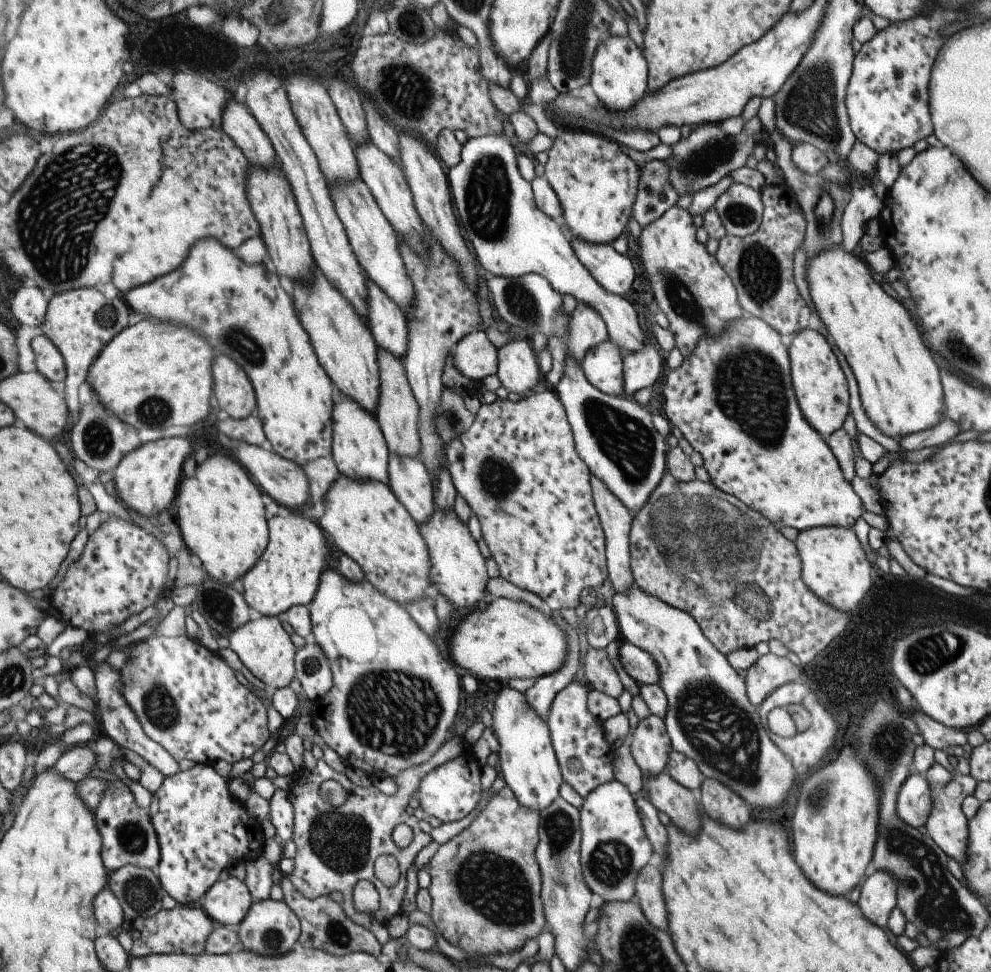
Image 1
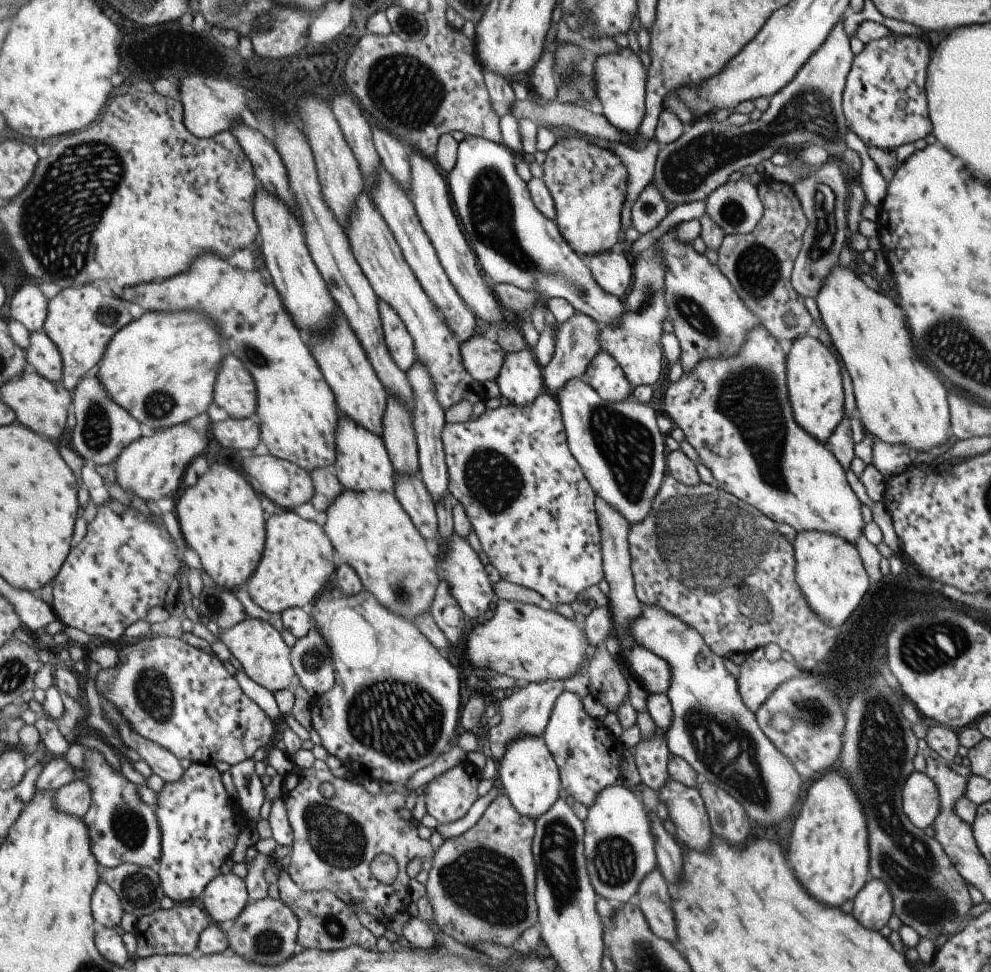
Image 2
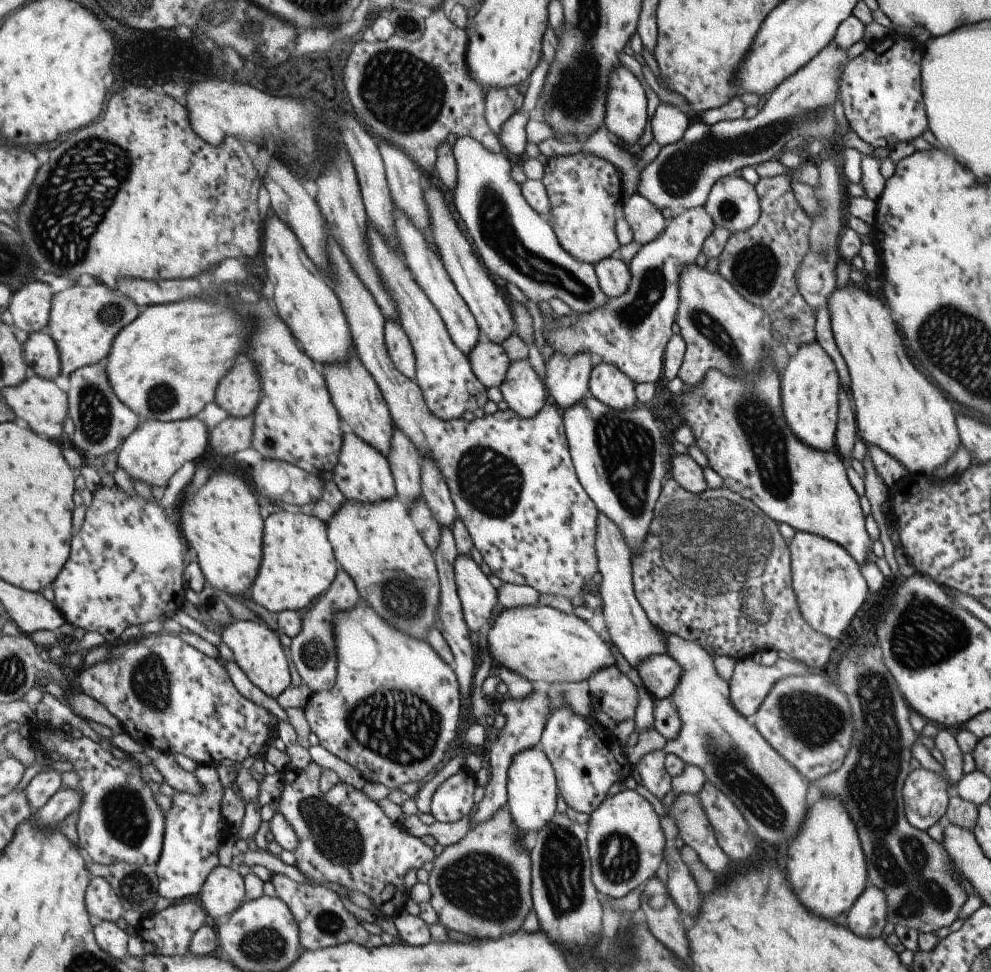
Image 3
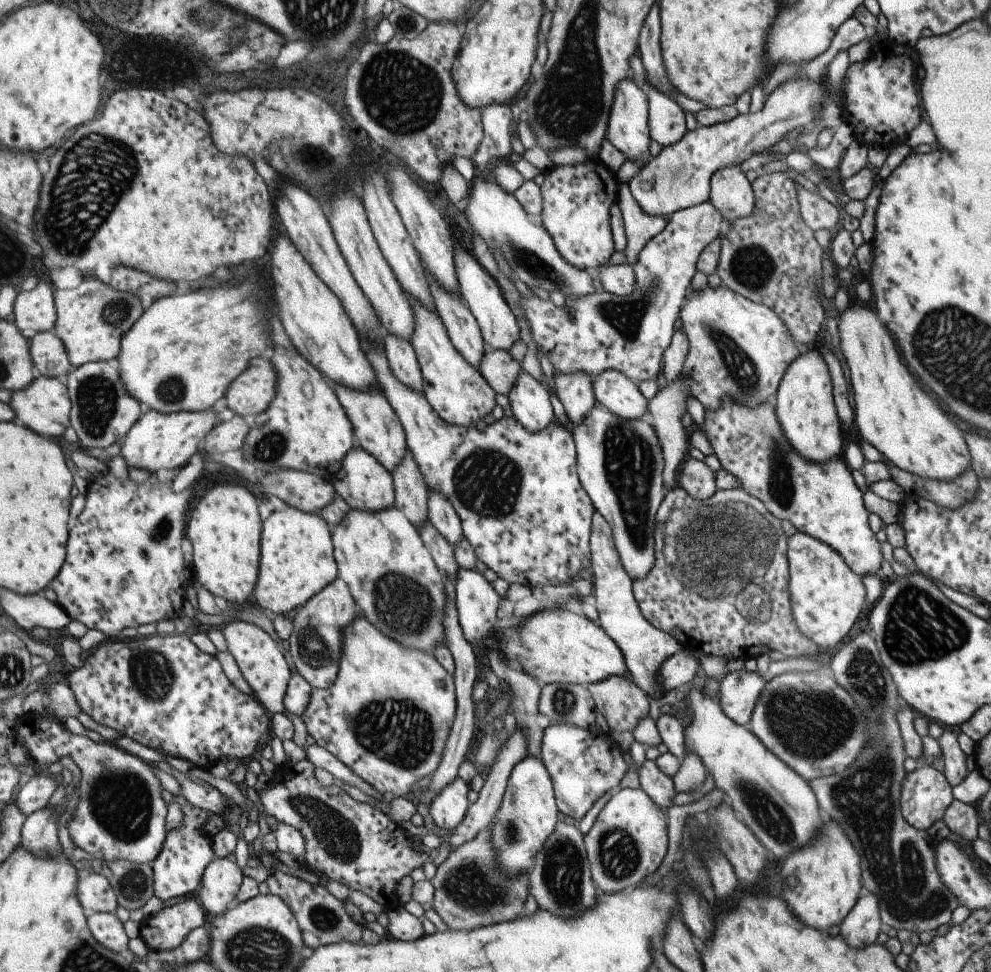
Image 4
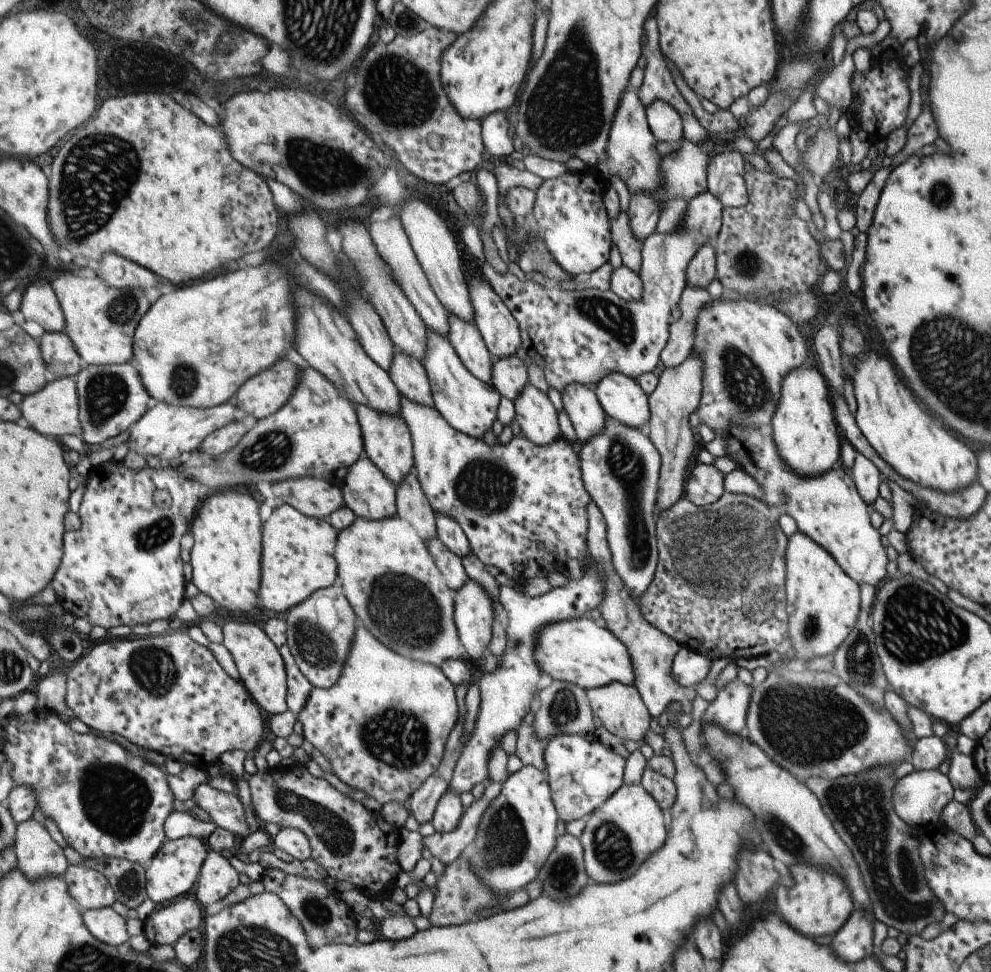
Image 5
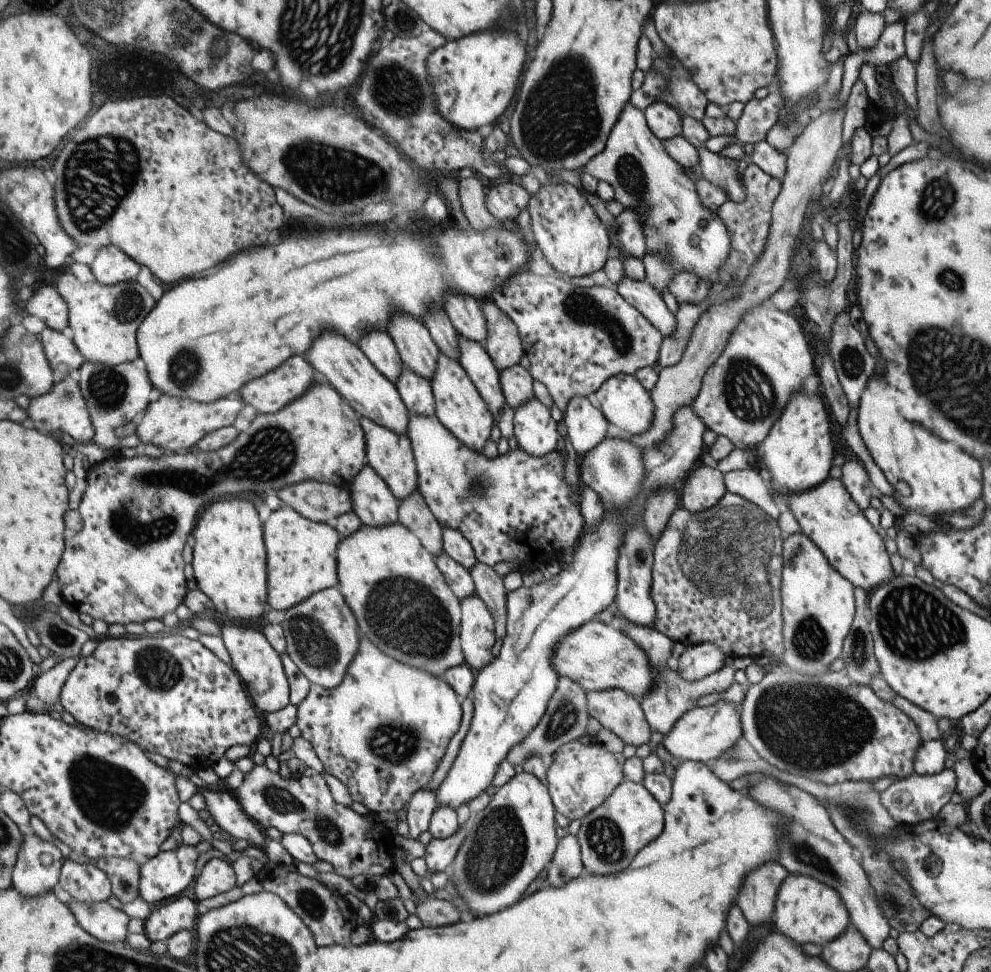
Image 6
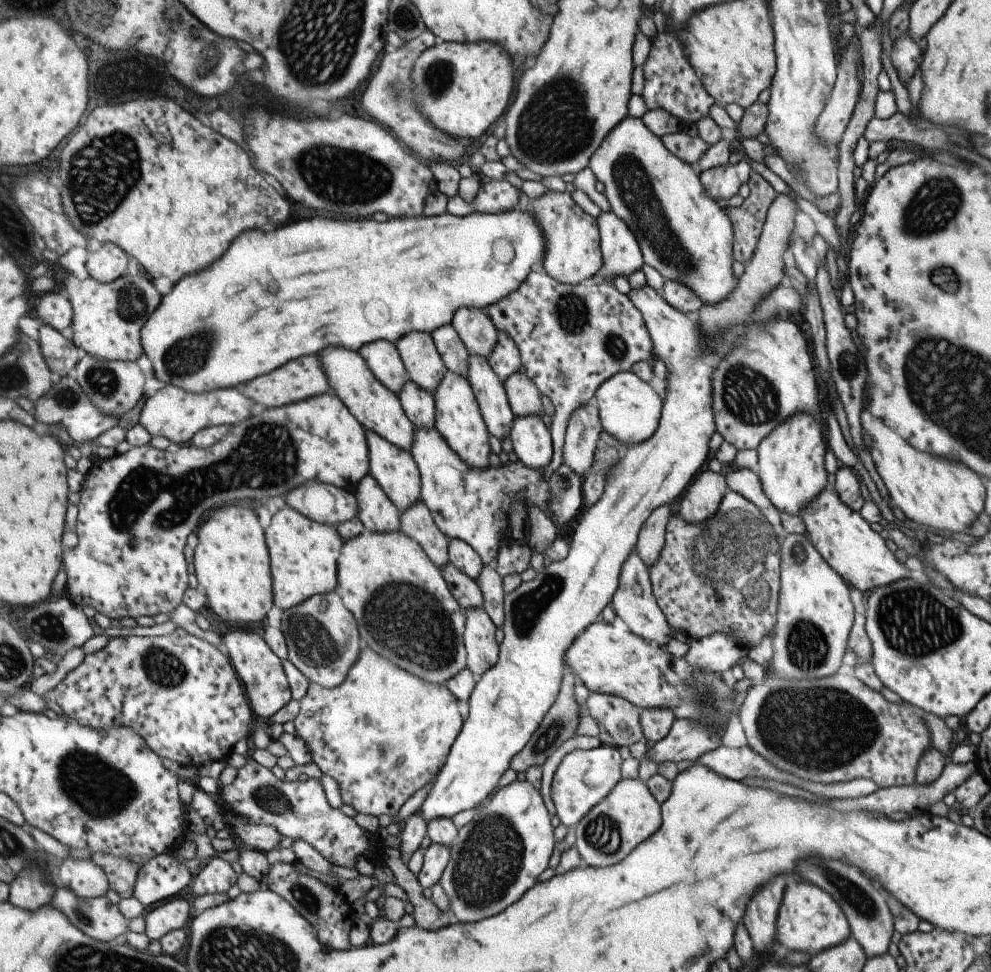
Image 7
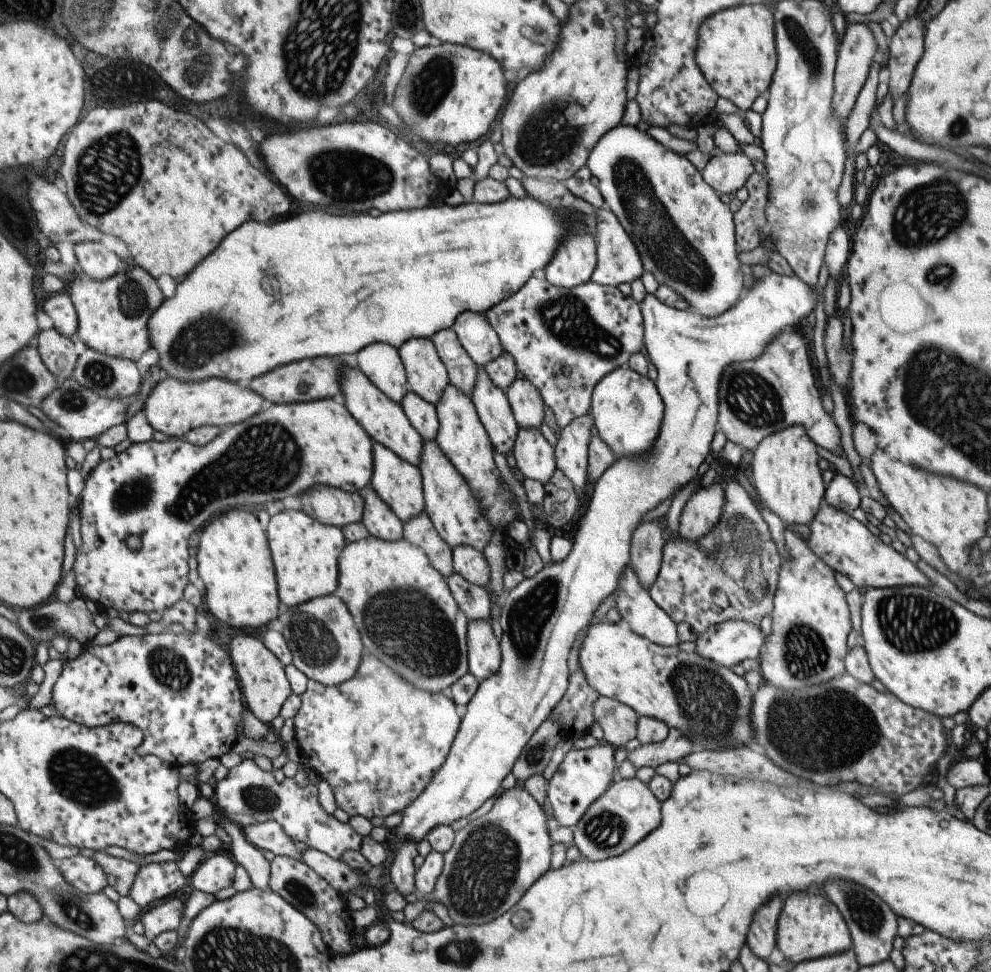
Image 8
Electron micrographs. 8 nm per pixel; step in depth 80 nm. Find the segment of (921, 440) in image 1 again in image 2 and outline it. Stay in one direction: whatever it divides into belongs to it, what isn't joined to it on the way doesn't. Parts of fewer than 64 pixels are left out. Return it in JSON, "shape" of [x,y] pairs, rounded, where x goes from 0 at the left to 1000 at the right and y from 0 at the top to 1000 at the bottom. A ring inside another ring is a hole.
{"shape":[[[880,456],[880,478],[890,488],[891,492],[905,488],[921,477],[920,461],[911,456],[895,457]]]}

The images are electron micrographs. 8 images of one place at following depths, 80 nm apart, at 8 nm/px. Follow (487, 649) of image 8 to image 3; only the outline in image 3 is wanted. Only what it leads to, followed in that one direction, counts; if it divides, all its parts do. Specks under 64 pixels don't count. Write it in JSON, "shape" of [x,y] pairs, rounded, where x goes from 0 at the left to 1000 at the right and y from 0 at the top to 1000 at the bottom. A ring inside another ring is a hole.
{"shape":[[[461,571],[456,580],[458,602],[473,648],[483,648],[503,621],[501,605],[473,571]]]}

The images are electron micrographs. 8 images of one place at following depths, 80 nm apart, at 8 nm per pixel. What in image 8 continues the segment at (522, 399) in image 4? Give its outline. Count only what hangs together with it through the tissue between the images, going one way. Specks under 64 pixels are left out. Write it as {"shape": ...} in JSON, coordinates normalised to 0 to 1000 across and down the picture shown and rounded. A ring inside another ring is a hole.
{"shape":[[[523,439],[517,467],[528,490],[544,494],[548,500],[562,480],[559,474],[559,461],[550,454],[543,440]]]}

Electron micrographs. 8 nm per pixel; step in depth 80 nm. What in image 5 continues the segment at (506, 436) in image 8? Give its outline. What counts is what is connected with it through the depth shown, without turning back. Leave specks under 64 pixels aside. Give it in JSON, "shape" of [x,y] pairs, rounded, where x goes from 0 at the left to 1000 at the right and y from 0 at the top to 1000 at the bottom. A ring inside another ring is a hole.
{"shape":[[[453,322],[451,325],[452,341],[450,348],[455,353],[457,360],[460,360],[467,377],[479,389],[495,396],[494,374],[497,367],[490,359],[481,336],[475,330],[467,329],[457,322]]]}

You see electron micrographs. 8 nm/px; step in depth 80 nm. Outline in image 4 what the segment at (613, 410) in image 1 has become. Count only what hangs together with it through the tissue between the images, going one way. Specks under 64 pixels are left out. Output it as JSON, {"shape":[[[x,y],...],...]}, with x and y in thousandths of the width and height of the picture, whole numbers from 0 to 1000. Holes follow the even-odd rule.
{"shape":[[[602,414],[589,426],[586,434],[574,435],[573,440],[579,455],[581,487],[587,503],[595,512],[599,525],[616,541],[627,580],[638,599],[650,594],[660,577],[660,531],[671,507],[668,493],[670,475],[660,440],[647,431],[628,431]]]}

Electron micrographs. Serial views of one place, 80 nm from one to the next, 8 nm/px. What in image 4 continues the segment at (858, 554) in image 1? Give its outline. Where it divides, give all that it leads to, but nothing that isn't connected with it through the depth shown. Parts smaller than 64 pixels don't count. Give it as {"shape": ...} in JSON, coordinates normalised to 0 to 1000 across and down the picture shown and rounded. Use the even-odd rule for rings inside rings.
{"shape":[[[806,546],[793,555],[793,575],[795,578],[797,627],[804,646],[826,667],[830,669],[843,667],[844,663],[851,658],[857,650],[871,626],[874,609],[868,593],[853,580],[851,573],[841,563]]]}

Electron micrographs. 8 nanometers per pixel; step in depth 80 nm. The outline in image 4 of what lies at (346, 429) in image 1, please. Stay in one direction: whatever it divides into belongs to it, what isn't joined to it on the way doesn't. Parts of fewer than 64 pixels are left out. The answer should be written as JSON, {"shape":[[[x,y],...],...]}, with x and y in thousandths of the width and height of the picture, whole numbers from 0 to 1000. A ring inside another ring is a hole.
{"shape":[[[362,458],[356,460],[347,471],[341,492],[336,497],[341,508],[354,520],[355,524],[381,526],[400,519],[400,500],[396,486],[379,469]]]}

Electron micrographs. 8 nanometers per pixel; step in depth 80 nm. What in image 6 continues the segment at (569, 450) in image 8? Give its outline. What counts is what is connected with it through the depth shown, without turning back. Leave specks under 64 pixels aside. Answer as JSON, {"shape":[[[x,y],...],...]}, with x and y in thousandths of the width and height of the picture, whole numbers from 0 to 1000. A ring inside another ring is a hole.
{"shape":[[[578,407],[570,418],[568,433],[583,478],[586,471],[610,451],[613,432],[608,430],[597,408]]]}

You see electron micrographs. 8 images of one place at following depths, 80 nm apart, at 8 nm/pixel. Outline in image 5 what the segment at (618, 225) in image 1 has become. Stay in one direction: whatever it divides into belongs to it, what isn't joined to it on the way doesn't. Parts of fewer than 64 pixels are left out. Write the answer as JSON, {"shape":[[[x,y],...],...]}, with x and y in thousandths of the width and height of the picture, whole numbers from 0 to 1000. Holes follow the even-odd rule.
{"shape":[[[600,173],[586,178],[573,177],[567,181],[548,184],[541,193],[537,219],[542,226],[542,245],[557,266],[571,281],[591,285],[613,270],[618,252],[616,226],[606,208],[607,198],[616,190]]]}

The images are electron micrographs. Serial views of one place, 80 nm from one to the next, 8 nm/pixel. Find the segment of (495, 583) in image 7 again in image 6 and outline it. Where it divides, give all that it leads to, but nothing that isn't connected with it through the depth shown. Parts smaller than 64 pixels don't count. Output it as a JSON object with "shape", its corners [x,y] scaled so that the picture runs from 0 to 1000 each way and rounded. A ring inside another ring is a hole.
{"shape":[[[483,578],[475,582],[472,591],[479,605],[479,612],[489,621],[497,638],[499,655],[508,657],[511,644],[510,613],[512,610],[508,604],[507,595],[504,595],[495,583]]]}

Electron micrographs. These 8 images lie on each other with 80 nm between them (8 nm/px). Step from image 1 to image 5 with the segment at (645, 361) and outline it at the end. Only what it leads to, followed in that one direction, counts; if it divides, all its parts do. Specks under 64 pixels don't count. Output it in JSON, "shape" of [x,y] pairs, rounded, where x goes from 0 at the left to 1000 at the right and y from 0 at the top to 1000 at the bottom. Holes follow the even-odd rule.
{"shape":[[[715,198],[704,200],[702,203],[695,205],[693,210],[693,215],[690,216],[689,227],[686,228],[686,234],[675,238],[674,240],[664,240],[659,238],[655,243],[652,243],[648,249],[648,254],[646,257],[646,275],[642,280],[645,288],[648,292],[648,297],[646,300],[646,308],[641,309],[615,309],[615,300],[604,300],[598,297],[587,297],[587,298],[577,298],[577,299],[566,299],[564,298],[564,293],[558,293],[552,295],[549,291],[539,291],[535,286],[524,283],[518,277],[515,277],[510,284],[502,283],[497,277],[492,273],[491,270],[487,271],[484,275],[484,282],[489,286],[489,288],[494,292],[494,295],[498,298],[498,301],[508,310],[508,313],[512,316],[512,319],[516,322],[516,325],[522,330],[524,336],[524,344],[528,357],[530,357],[531,365],[536,367],[536,370],[540,372],[548,381],[549,389],[553,397],[560,399],[565,404],[566,400],[569,400],[570,396],[586,394],[587,396],[592,396],[594,398],[600,398],[600,395],[604,393],[612,385],[615,384],[627,384],[635,389],[642,390],[645,386],[651,384],[661,384],[665,380],[665,368],[664,364],[667,359],[671,356],[674,349],[674,337],[675,337],[675,326],[677,325],[677,319],[684,315],[684,309],[686,308],[687,301],[692,293],[692,276],[694,272],[698,269],[699,262],[703,259],[703,256],[707,252],[715,251],[721,247],[725,239],[728,235],[729,229],[729,212],[728,209]]]}

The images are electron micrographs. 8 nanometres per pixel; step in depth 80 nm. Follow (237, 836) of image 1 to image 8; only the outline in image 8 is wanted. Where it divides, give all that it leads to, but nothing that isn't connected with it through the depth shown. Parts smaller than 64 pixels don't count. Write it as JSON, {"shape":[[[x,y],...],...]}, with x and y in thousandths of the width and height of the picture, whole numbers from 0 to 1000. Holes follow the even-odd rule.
{"shape":[[[175,886],[150,888],[141,892],[130,922],[142,932],[150,934],[158,926],[166,926],[192,910],[188,902]]]}

